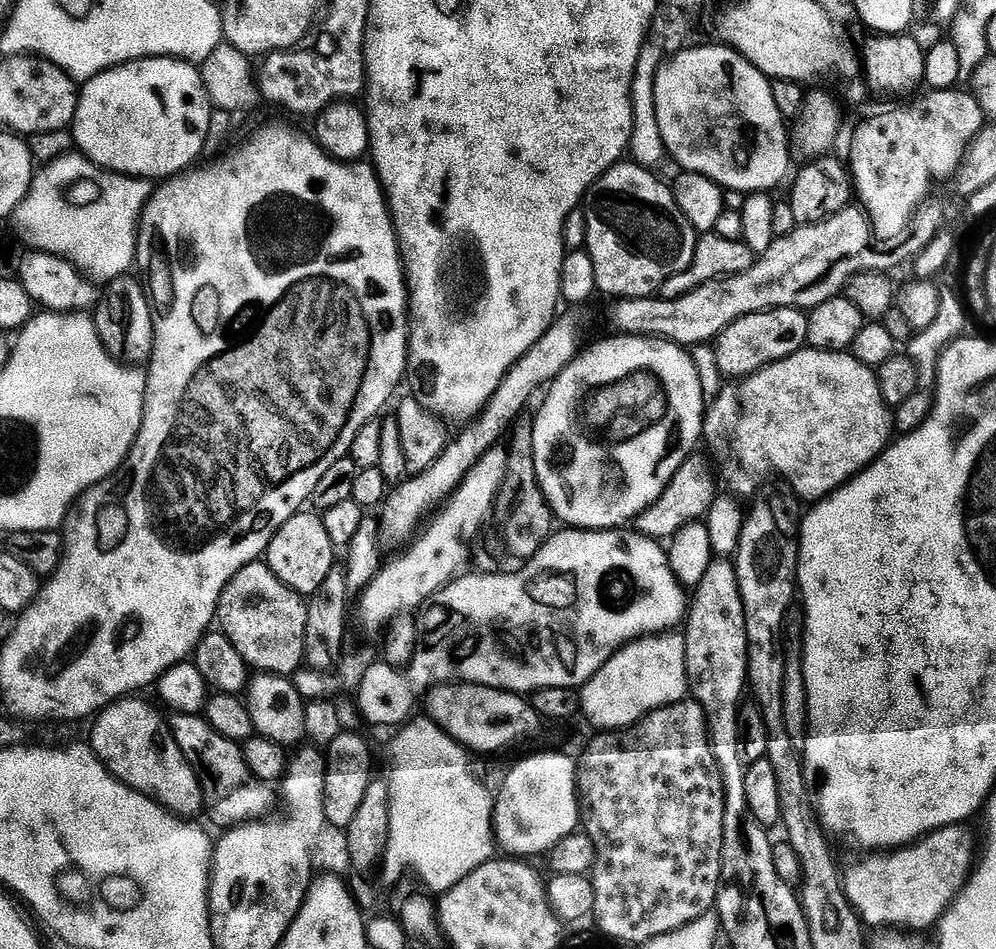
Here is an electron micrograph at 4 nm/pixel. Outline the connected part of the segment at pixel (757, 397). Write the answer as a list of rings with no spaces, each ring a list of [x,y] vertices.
[[[801,346],[760,367],[752,370],[757,370],[757,372],[750,373],[745,380],[740,380],[737,384],[727,385],[727,383],[725,383],[723,387],[716,392],[718,393],[716,401],[714,401],[713,404],[711,401],[711,403],[707,405],[704,414],[704,430],[702,436],[705,441],[708,439],[709,450],[707,449],[707,451],[710,453],[711,459],[714,461],[715,467],[718,469],[722,480],[722,475],[724,475],[725,482],[733,488],[731,491],[735,493],[737,497],[745,498],[744,496],[748,496],[747,498],[752,498],[759,493],[762,487],[762,481],[756,477],[756,460],[764,459],[765,466],[773,468],[773,470],[781,476],[777,477],[779,477],[781,481],[786,482],[787,487],[791,488],[792,491],[796,493],[797,497],[805,498],[804,496],[812,496],[811,498],[823,498],[827,496],[829,492],[839,488],[845,480],[855,476],[865,465],[875,460],[876,457],[884,451],[886,445],[889,443],[890,437],[893,435],[891,432],[894,432],[893,413],[890,411],[888,401],[884,399],[884,395],[880,392],[880,381],[877,373],[873,371],[869,365],[863,364],[859,358],[852,355],[851,351]]]

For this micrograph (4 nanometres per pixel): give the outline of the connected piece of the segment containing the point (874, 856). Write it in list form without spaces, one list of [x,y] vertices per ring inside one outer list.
[[[945,823],[943,826],[929,831],[932,833],[929,836],[922,837],[917,844],[908,844],[905,848],[896,848],[893,852],[868,852],[861,860],[854,861],[848,869],[846,867],[843,869],[844,893],[848,895],[848,901],[856,909],[865,925],[895,926],[900,930],[928,927],[928,929],[931,929],[939,921],[945,908],[952,903],[954,893],[966,879],[963,856],[967,854],[972,840],[968,837],[967,830],[959,828],[956,824],[959,823]]]

